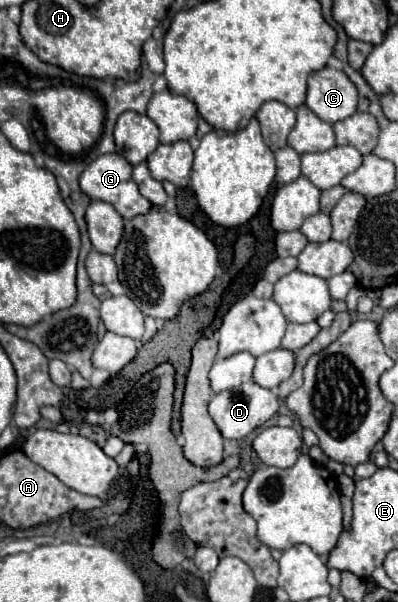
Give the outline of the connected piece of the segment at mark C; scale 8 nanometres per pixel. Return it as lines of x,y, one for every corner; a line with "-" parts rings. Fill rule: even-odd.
323,68
309,76
305,106
321,120
335,124
357,110
357,88
345,72

